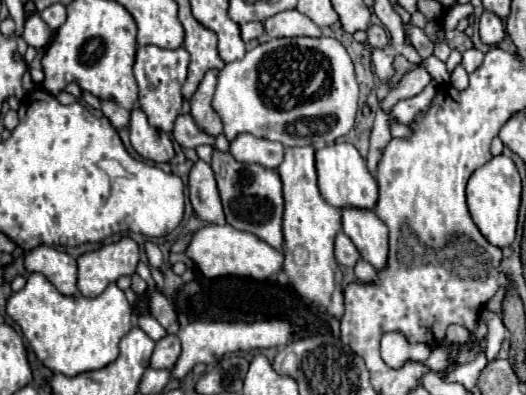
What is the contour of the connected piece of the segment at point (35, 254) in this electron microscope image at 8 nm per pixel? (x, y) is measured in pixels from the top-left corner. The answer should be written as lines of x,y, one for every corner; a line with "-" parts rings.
36,246
24,256
24,268
28,274
40,272
44,274
58,292
72,296
78,292
76,288
76,260
66,254
58,252
52,246

